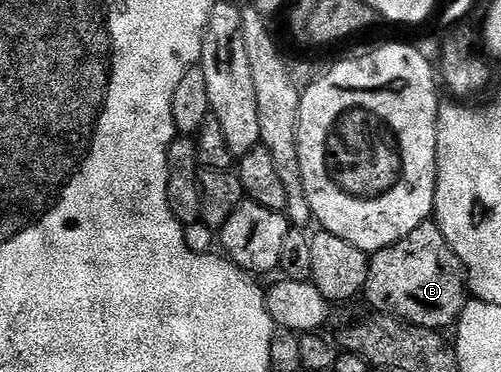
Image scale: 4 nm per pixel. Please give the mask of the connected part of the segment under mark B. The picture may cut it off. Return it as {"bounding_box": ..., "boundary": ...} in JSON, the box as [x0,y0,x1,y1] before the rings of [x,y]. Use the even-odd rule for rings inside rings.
{"bounding_box":[364,220,468,332],"boundary":[[[431,220],[420,224],[416,232],[408,232],[404,240],[369,255],[370,267],[364,298],[370,301],[371,311],[388,318],[398,318],[401,322],[411,322],[414,326],[439,332],[445,326],[453,327],[468,301],[468,279],[462,268],[462,261],[452,252],[448,240],[440,232],[437,222]]]}

